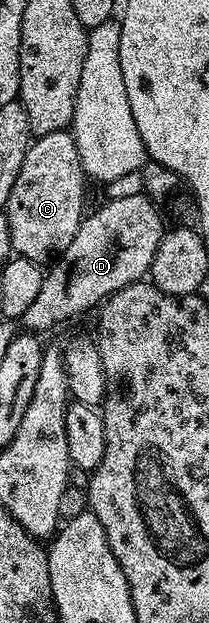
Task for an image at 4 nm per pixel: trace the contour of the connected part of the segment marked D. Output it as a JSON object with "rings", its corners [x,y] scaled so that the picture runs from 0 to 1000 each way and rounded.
{"rings":[[[656,310],[555,318],[498,329],[469,343],[431,343],[397,352],[344,396],[344,404],[364,411],[335,437],[311,451],[239,445],[206,451],[191,475],[172,475],[158,493],[134,498],[115,512],[115,520],[129,520],[120,525],[139,531],[211,536],[211,531],[383,506],[455,490],[459,494],[555,467],[675,451],[713,438],[727,417],[742,416],[794,374],[794,364],[770,335],[694,310]]]}

